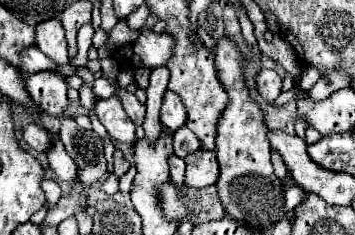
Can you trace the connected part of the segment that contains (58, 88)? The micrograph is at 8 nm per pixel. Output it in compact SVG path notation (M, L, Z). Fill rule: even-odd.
M39 71L27 79L33 101L49 115L63 115L67 109L67 83L51 71Z

